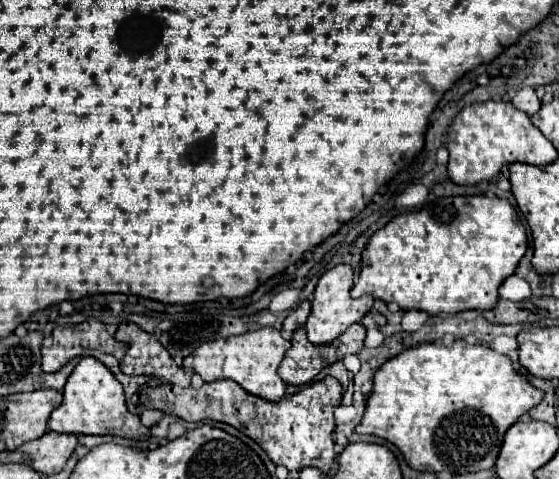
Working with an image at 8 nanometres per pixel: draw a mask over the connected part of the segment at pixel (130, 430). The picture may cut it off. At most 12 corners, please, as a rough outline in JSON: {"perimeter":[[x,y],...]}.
{"perimeter":[[83,356],[49,418],[67,434],[151,436],[121,382]]}

